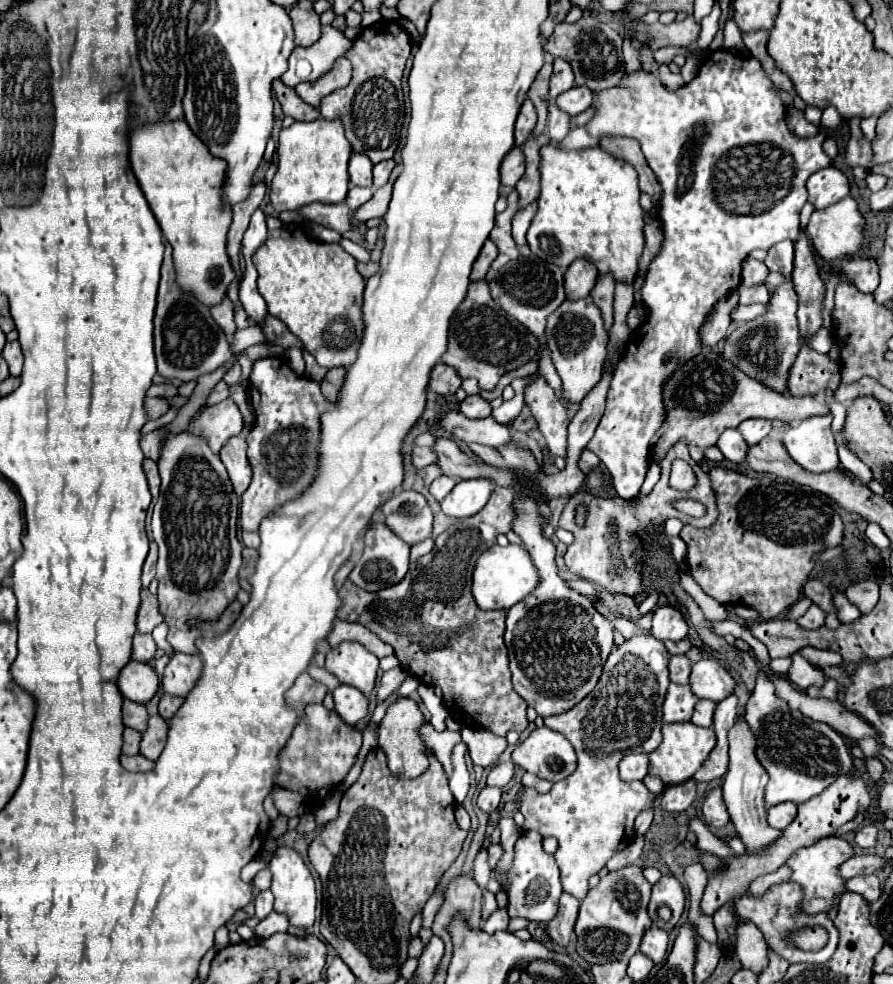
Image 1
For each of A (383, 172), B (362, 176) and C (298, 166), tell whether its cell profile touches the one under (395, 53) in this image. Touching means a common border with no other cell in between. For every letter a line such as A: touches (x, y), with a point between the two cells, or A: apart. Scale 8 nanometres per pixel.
A: touches (382, 160)
B: touches (364, 154)
C: touches (343, 128)

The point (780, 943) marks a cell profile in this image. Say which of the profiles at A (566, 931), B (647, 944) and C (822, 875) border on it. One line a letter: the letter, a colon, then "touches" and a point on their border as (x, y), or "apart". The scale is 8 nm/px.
A: apart
B: apart
C: touches (801, 900)

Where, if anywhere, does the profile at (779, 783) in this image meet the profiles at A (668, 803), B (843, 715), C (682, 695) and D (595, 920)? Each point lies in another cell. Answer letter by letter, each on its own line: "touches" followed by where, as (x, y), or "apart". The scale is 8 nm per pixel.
A: apart
B: touches (801, 712)
C: apart
D: apart

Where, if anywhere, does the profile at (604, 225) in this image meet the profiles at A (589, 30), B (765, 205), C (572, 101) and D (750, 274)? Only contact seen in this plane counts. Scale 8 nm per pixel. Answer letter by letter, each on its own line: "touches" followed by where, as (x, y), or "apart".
A: apart
B: touches (576, 148)
C: apart
D: apart

